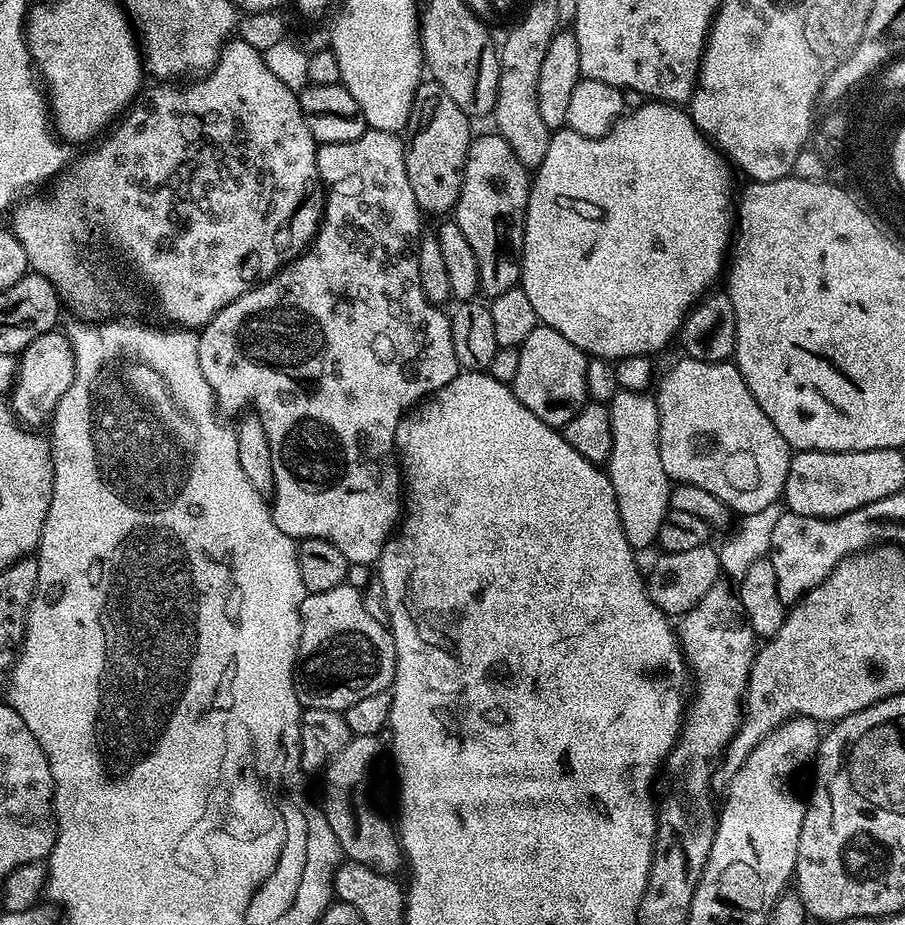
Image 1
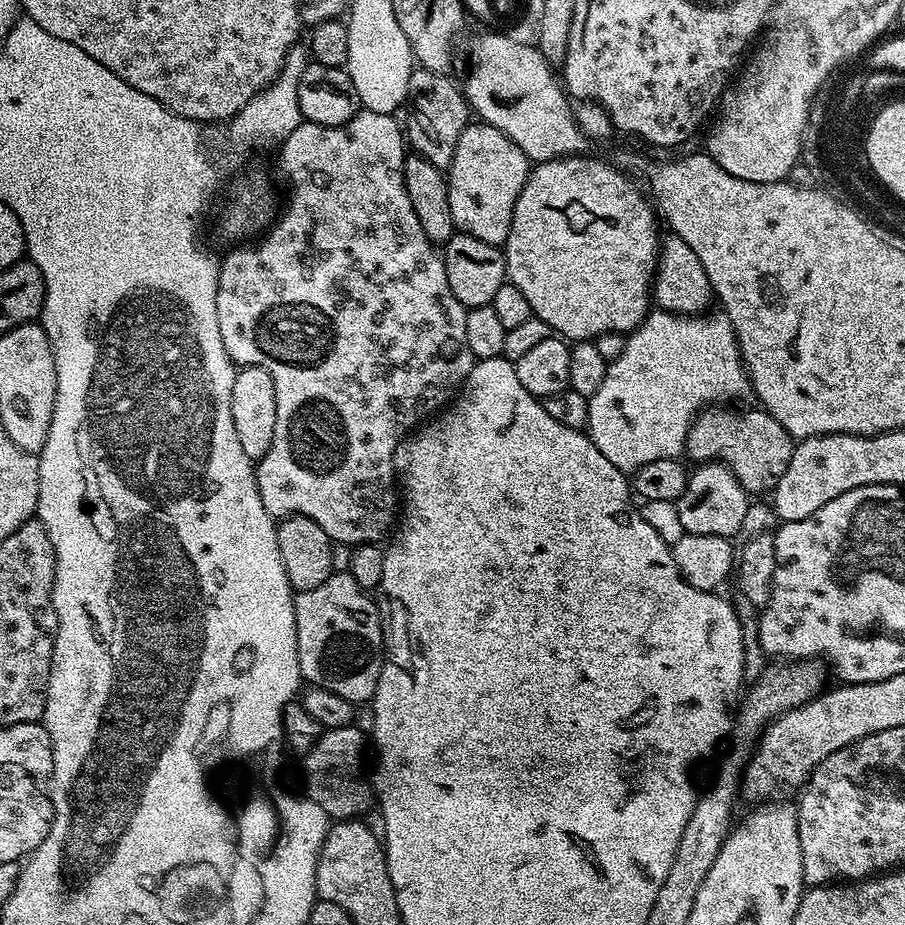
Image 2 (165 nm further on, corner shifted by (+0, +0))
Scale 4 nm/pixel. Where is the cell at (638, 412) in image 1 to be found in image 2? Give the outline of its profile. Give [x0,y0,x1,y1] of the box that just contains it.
[586,310,749,474]

